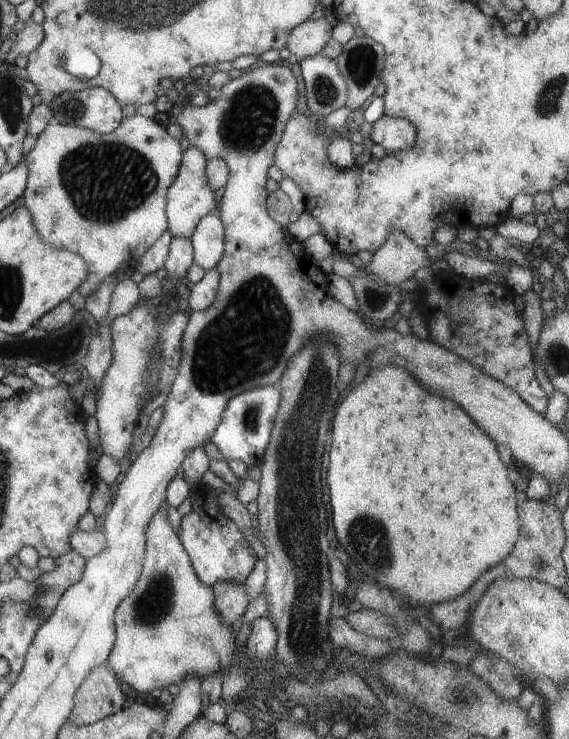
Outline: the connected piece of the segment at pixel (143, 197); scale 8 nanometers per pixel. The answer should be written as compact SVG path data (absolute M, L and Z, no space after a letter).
M139 114L123 117L117 128L108 133L98 133L78 126L64 125L51 121L37 135L33 148L26 156L28 177L26 178L26 185L22 194L23 204L31 215L33 226L39 238L41 238L41 242L47 243L49 246L68 250L82 258L87 265L86 277L77 288L81 296L84 297L91 294L103 278L115 272L119 267L125 266L134 269L136 260L148 250L151 244L154 243L154 240L167 228L167 219L164 211L166 190L177 174L183 150L184 148L181 148L178 140L169 136L165 129L153 121L153 118L146 118Z

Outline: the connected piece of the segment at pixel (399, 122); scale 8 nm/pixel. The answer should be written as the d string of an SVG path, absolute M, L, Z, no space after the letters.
M382 115L371 123L370 140L380 144L387 153L408 149L415 142L416 135L415 125L401 117Z

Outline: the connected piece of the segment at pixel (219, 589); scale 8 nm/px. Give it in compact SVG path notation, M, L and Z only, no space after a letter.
M215 581L211 587L214 594L212 605L220 619L230 626L239 616L243 615L250 602L246 588L235 581Z

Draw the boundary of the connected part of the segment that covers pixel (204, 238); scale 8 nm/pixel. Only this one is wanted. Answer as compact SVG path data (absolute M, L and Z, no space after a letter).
M216 212L202 216L189 239L193 262L205 270L212 269L224 251L224 228Z

